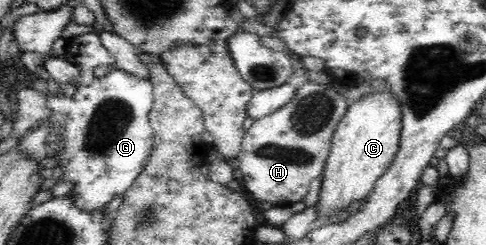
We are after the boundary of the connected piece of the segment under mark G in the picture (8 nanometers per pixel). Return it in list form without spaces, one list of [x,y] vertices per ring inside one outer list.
[[[97,32],[67,40],[66,53],[80,69],[75,94],[67,97],[60,92],[53,95],[47,91],[50,116],[48,120],[39,121],[31,131],[44,125],[53,138],[55,125],[62,127],[62,146],[55,158],[58,165],[53,173],[59,175],[59,183],[73,183],[67,196],[81,211],[97,211],[104,209],[117,195],[124,195],[144,170],[154,143],[149,121],[154,103],[152,83],[119,68],[102,78],[93,76],[95,67],[116,63],[116,59],[103,47]]]

